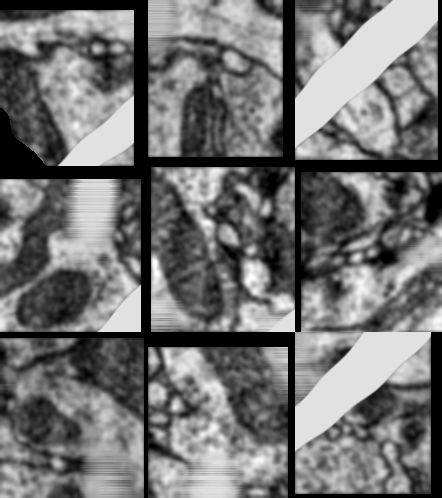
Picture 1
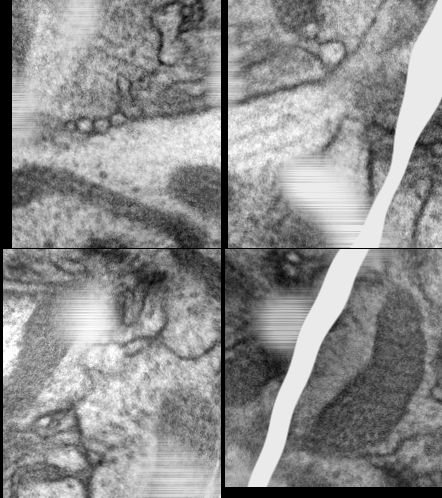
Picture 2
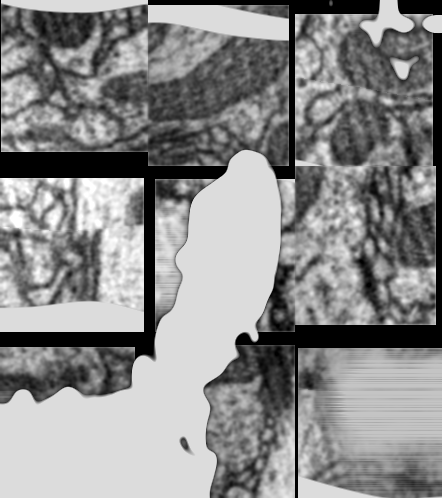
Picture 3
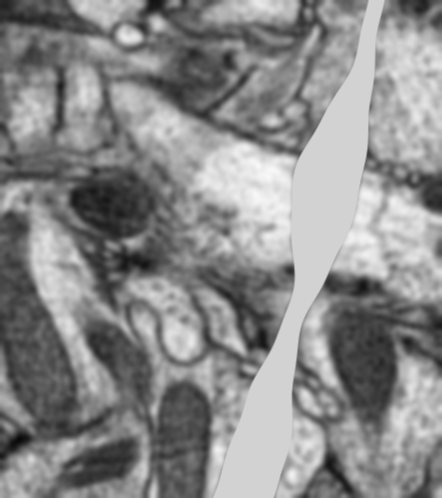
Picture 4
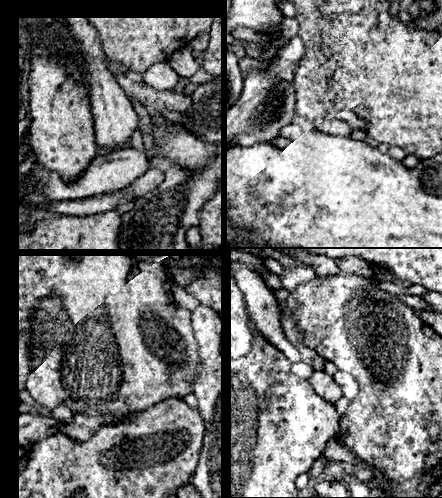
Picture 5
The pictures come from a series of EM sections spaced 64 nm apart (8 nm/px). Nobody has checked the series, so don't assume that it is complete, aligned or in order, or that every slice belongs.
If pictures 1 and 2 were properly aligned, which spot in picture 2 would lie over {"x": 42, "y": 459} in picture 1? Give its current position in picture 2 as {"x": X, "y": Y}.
{"x": 230, "y": 340}

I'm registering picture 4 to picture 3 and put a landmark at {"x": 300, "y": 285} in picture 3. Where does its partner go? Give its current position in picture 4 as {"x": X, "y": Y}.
{"x": 366, "y": 231}

